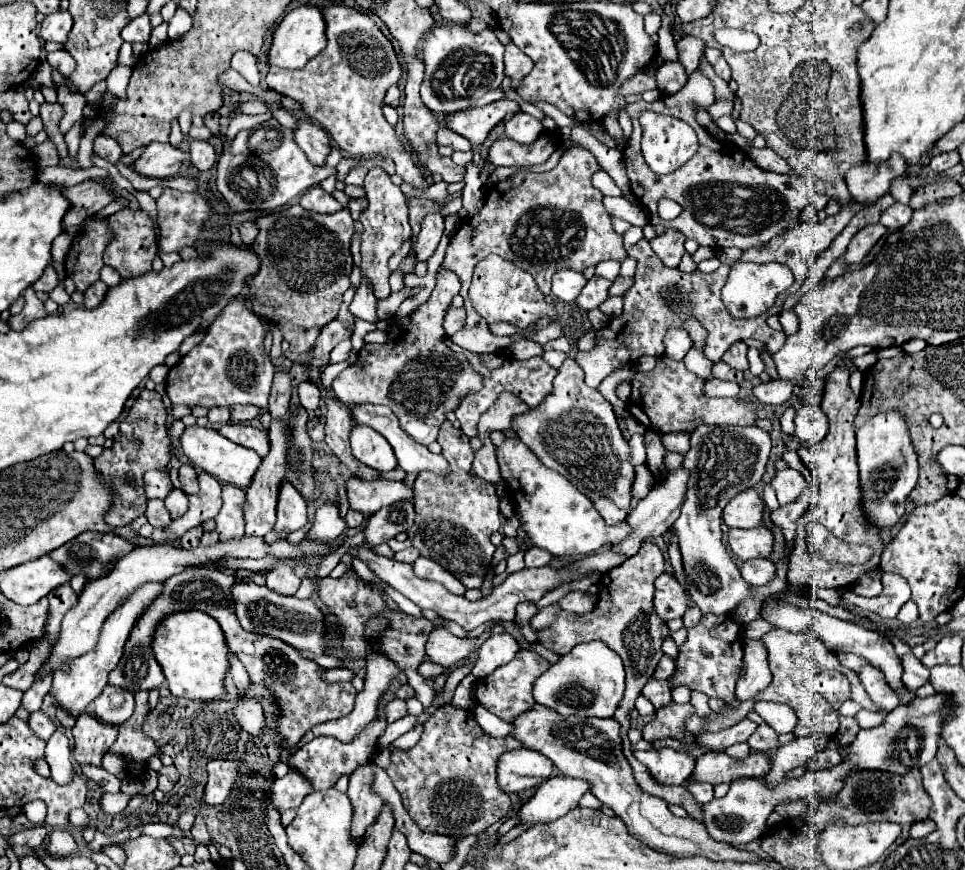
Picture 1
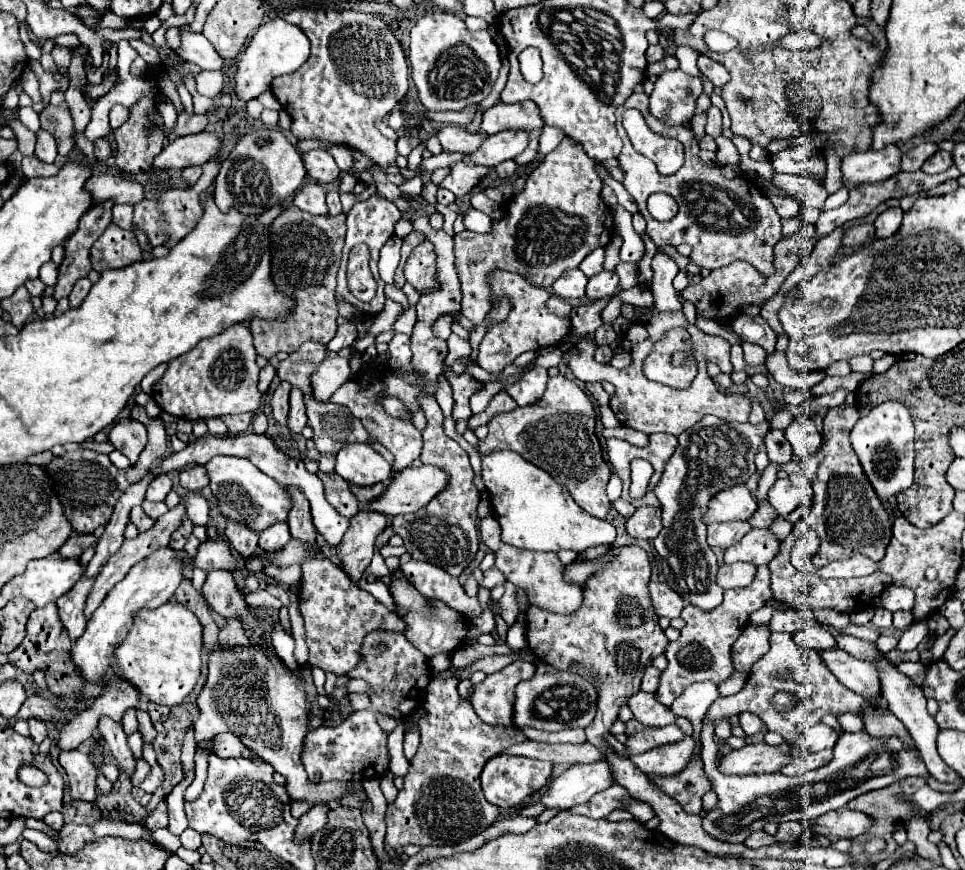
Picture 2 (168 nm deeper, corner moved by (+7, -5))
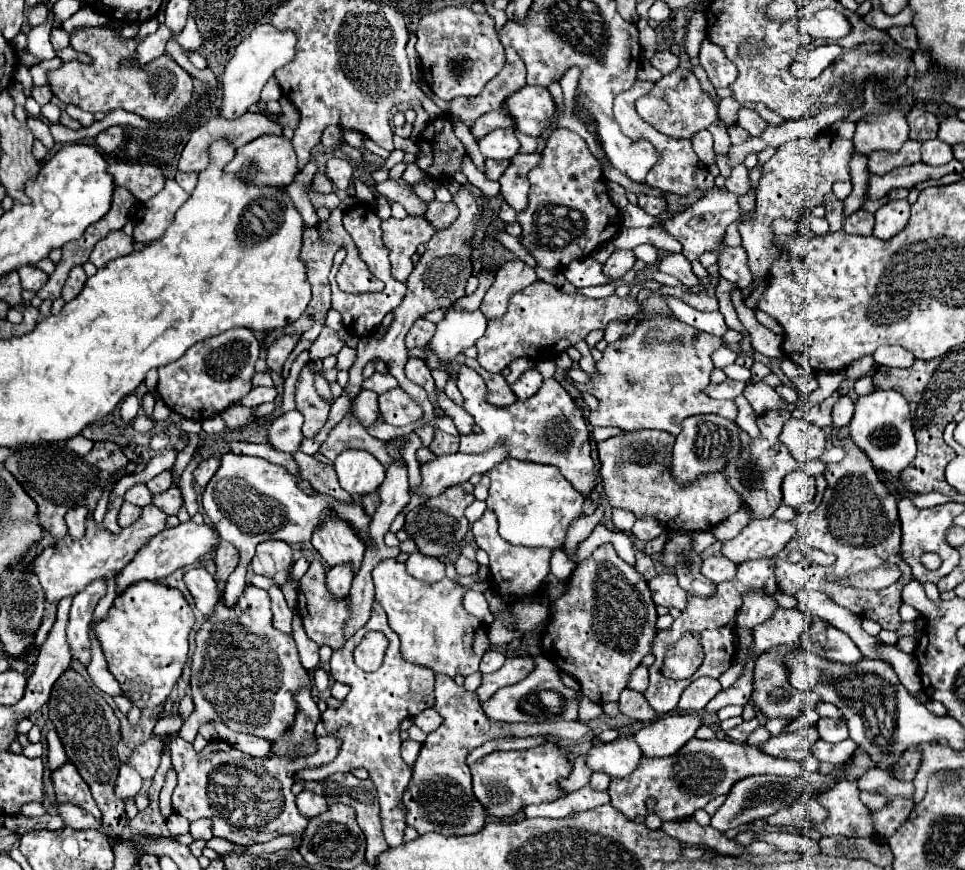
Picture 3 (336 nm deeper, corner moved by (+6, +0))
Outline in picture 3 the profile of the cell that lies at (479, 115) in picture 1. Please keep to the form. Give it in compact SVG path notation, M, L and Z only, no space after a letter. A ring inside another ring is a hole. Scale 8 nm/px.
M523 86L509 96L505 108L513 116L517 130L529 136L541 136L557 114L557 104L545 86Z

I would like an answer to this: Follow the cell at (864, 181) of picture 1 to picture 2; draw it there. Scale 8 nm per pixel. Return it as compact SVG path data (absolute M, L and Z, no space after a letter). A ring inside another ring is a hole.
M888 145L882 151L852 151L842 159L842 175L844 187L852 189L856 185L874 185L890 179L900 173L902 151L896 145Z

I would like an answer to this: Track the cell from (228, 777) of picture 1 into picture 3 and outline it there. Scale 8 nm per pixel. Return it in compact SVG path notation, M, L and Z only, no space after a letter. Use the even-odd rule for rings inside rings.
M301 688L297 694L301 694L303 698L297 700L297 715L294 725L284 734L284 736L276 742L271 743L274 747L274 755L272 758L253 758L247 754L241 754L239 750L231 748L231 744L223 742L223 740L209 740L209 744L201 750L195 752L191 742L185 742L183 738L175 736L169 744L169 754L173 760L173 768L177 770L179 782L171 794L171 806L173 812L181 814L183 818L187 818L189 822L197 820L197 818L211 818L213 822L213 836L219 838L227 838L231 842L237 844L255 844L255 842L269 842L273 840L273 832L281 832L281 834L295 834L295 850L301 844L301 834L307 826L307 818L299 814L297 802L295 802L295 794L291 792L291 786L294 784L293 774L297 773L295 770L295 760L293 758L307 758L301 757L297 754L297 746L299 746L299 738L305 738L305 741L314 740L317 748L317 738L325 740L325 737L315 737L314 730L319 722L319 710L317 704L311 700L311 690Z

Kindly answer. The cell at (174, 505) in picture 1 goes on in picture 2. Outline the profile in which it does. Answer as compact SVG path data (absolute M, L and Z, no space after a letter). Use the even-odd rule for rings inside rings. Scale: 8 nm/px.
M144 501L144 503L142 503L142 507L144 507L146 515L148 515L148 517L152 517L152 519L158 519L160 515L164 515L164 513L168 511L168 507L166 507L166 503L164 503L164 501L160 501L160 503L148 503L148 501Z

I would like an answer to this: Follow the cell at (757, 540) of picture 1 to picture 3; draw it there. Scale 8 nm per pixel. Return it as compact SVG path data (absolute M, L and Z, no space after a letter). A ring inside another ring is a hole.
M773 516L767 520L751 520L733 540L727 540L721 550L735 564L755 558L773 558L787 546L793 534L795 528L791 522Z

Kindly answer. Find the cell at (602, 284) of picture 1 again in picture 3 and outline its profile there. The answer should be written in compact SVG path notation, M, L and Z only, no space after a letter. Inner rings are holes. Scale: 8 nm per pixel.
M615 250L609 260L605 262L605 274L611 276L613 280L619 280L627 270L633 268L635 264L635 254L633 250Z

